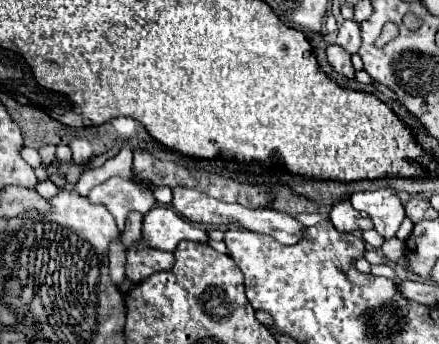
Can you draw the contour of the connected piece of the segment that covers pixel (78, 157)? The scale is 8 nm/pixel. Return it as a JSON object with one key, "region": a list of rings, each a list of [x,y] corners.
{"region":[[[75,141],[70,144],[72,149],[72,159],[77,164],[85,164],[91,160],[91,154],[93,154],[92,145],[87,141]]]}

